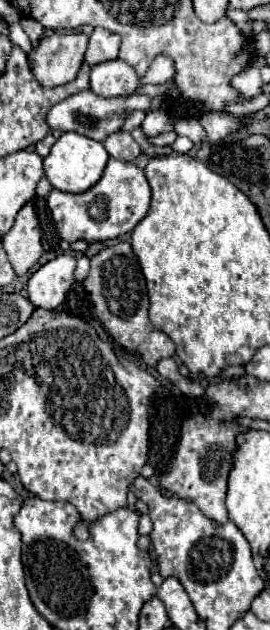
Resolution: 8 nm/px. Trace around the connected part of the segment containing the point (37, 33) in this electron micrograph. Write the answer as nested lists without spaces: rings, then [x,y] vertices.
[[[21,18],[21,26],[27,32],[27,36],[33,40],[33,46],[39,42],[39,38],[43,36],[43,26],[39,26],[39,22],[35,22],[33,18]]]

